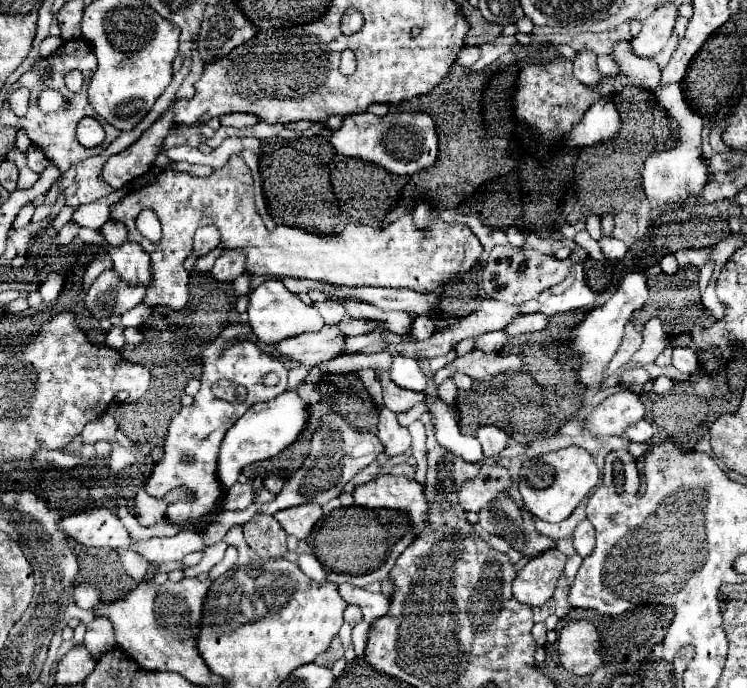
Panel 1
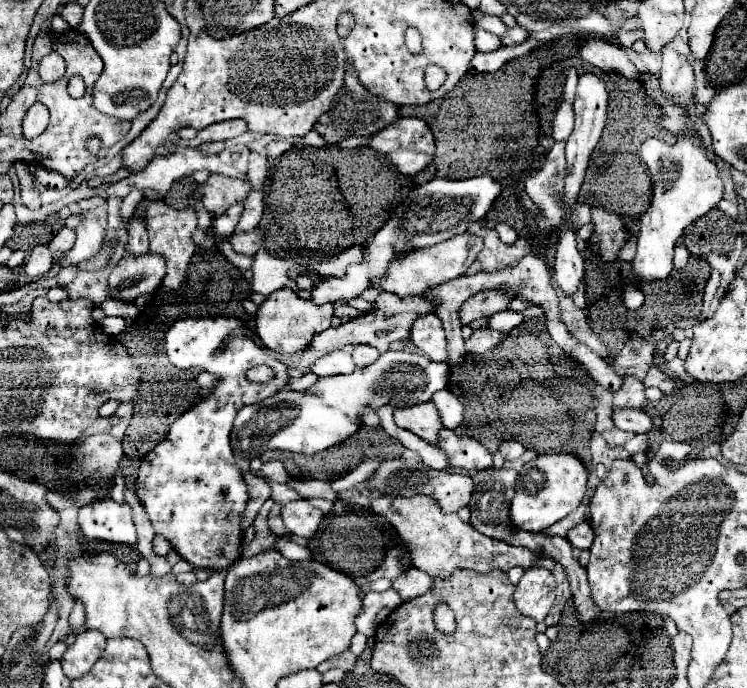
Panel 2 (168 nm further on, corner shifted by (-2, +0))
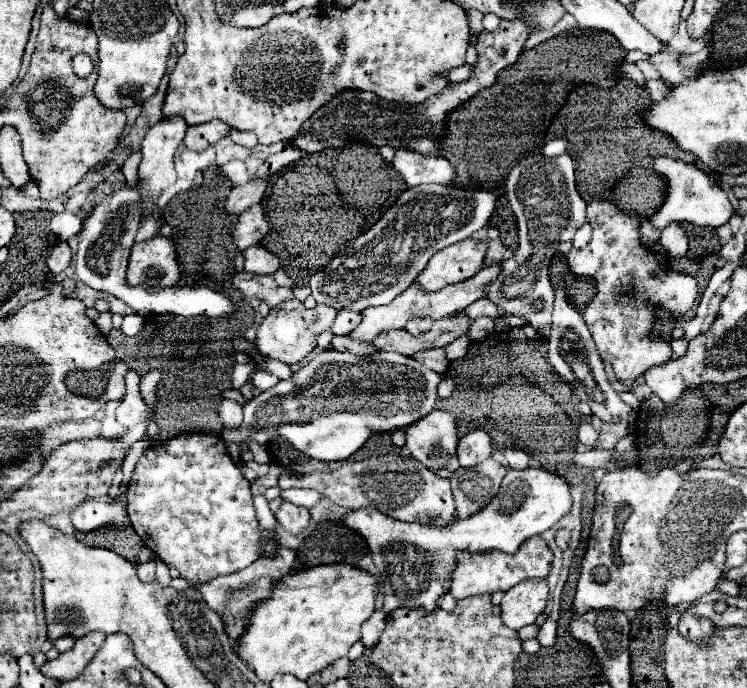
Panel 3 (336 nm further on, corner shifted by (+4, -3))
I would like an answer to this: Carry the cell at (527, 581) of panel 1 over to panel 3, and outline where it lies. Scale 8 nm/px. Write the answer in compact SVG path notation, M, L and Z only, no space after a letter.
M540 578L524 580L504 594L500 602L502 622L514 630L534 624L536 618L544 612L546 600L548 600L546 580Z

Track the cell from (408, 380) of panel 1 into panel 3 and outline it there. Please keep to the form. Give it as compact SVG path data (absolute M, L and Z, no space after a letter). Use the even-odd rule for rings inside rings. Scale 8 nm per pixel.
M322 350L316 354L302 370L294 372L292 378L280 380L274 388L260 392L244 406L244 426L240 430L224 430L222 440L234 460L240 460L242 446L248 440L266 444L276 436L286 438L296 450L324 462L350 458L372 434L404 430L410 424L422 420L436 408L436 386L440 384L440 374L416 362L414 358L402 356L398 352L372 352L366 356L356 356L350 352ZM342 406L354 406L354 412L344 412Z

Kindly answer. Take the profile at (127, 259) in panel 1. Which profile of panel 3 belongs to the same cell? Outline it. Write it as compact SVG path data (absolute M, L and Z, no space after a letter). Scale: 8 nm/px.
M164 116L160 122L156 122L144 136L142 140L142 162L138 168L138 176L140 176L140 190L144 192L144 218L148 218L148 214L154 210L158 196L162 194L162 190L166 190L170 184L176 182L176 170L174 170L174 154L180 146L180 142L184 140L186 134L186 122L182 122L182 116Z

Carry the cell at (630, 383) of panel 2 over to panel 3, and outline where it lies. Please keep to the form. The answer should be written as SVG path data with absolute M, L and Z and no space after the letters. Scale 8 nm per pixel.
M610 200L590 202L588 222L594 228L592 242L582 250L572 248L566 254L568 266L576 276L590 276L598 284L596 296L584 308L582 316L592 332L600 358L610 362L616 378L626 386L634 386L636 378L648 368L672 358L669 342L650 338L656 310L660 308L670 314L686 312L694 306L698 296L698 286L692 276L674 272L668 260L660 262L648 246L642 246L640 220L640 216L622 212Z

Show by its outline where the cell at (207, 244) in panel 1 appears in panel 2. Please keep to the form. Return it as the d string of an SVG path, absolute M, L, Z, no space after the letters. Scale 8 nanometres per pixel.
M236 203L232 205L224 215L216 217L214 223L212 223L212 235L222 239L222 237L230 237L238 219L240 219L240 213L244 211L244 203Z

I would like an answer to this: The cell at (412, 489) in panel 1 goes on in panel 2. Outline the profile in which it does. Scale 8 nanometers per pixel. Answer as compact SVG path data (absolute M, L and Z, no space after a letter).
M380 495L372 499L372 511L384 515L396 527L396 531L402 535L402 541L408 545L414 565L430 577L448 577L454 569L474 569L476 573L488 573L492 569L508 571L516 565L528 569L538 559L538 555L526 547L512 547L500 539L482 535L456 513L442 513L440 505L436 505L436 501L432 501L428 495Z

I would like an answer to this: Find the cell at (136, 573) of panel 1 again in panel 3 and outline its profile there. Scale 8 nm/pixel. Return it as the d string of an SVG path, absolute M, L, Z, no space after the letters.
M146 562L138 566L138 576L142 582L154 582L156 580L156 564L154 562Z

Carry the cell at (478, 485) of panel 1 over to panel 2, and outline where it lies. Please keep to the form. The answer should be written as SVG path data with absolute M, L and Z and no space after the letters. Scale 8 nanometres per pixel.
M388 459L384 461L378 471L374 473L370 485L374 485L380 493L392 493L392 495L404 495L404 497L412 497L416 493L424 493L424 495L432 495L444 513L456 513L460 507L466 507L472 499L472 491L474 491L474 479L468 473L444 473L444 471L434 471L428 469L426 465L422 465L422 461L414 461L414 459Z

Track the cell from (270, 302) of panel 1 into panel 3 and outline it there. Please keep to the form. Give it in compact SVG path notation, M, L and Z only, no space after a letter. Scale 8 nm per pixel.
M300 300L282 302L278 308L272 308L270 314L260 324L258 336L256 336L256 346L262 356L276 358L284 364L302 362L316 348L318 334L322 334L324 330L330 330L334 318L336 318L336 310L328 308L324 304L316 304L316 308L308 310L308 308L304 308L304 304Z

